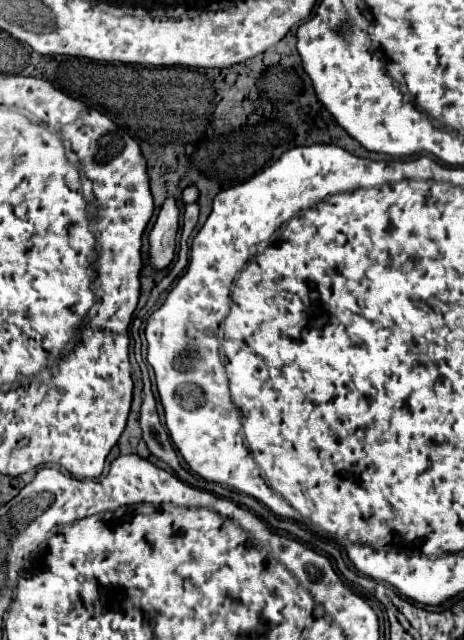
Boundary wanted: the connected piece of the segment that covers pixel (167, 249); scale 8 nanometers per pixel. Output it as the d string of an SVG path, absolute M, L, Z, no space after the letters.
M167 198L149 234L149 266L157 272L165 270L173 260L177 226L179 226L177 200Z

